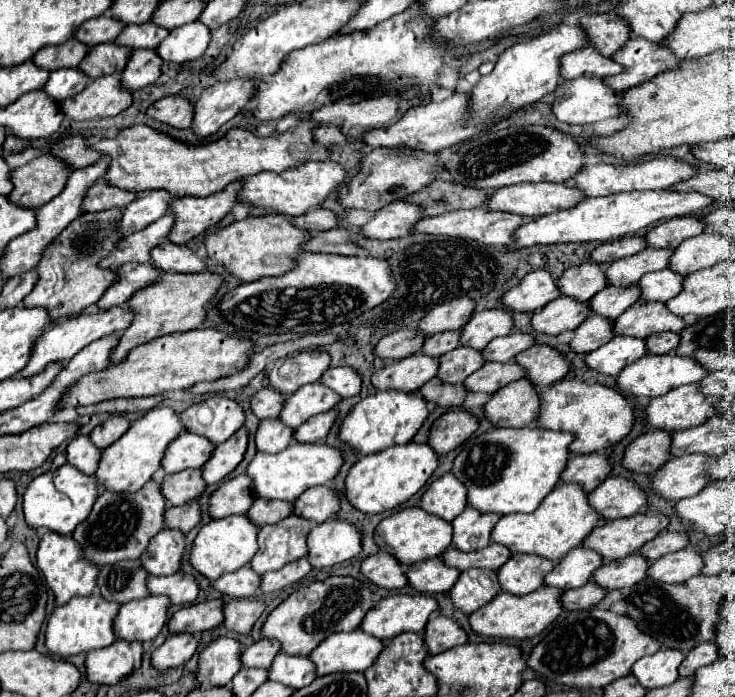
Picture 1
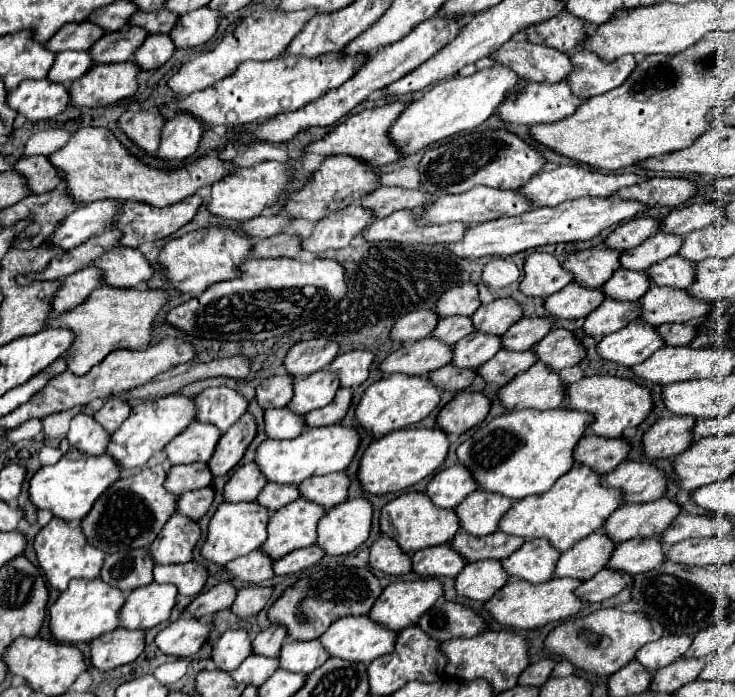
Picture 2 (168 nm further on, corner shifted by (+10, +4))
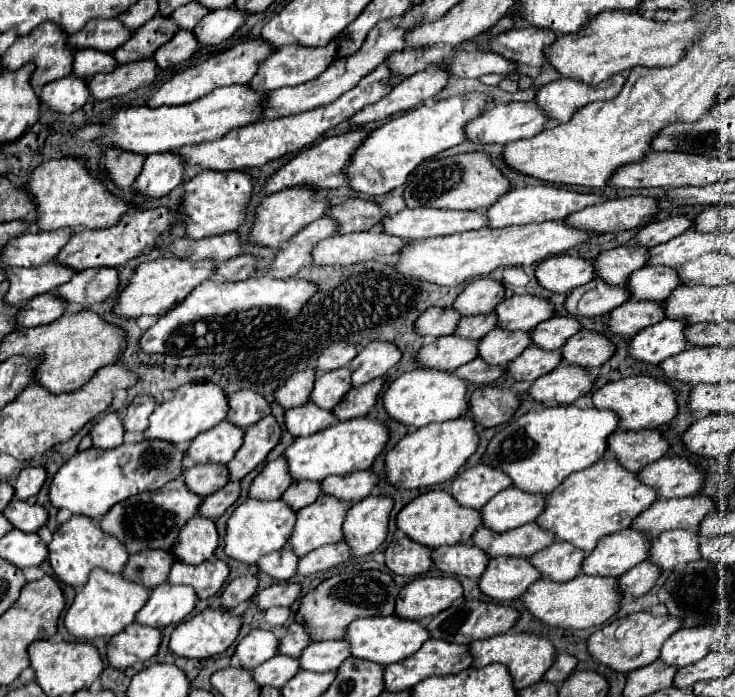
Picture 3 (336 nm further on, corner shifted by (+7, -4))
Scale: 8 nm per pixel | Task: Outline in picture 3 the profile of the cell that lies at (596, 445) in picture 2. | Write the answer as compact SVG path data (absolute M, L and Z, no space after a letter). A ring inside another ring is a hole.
M617 430L607 440L607 452L629 472L637 472L643 466L663 458L669 444L657 430L623 432Z

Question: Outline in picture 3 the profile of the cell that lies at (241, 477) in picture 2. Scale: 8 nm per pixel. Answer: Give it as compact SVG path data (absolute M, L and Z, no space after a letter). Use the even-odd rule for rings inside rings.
M277 458L255 476L247 496L255 500L279 500L289 484L291 478L287 478L287 462L283 462L283 458Z

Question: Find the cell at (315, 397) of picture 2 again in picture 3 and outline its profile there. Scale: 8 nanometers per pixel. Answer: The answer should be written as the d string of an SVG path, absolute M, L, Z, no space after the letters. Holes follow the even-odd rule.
M345 368L327 372L317 376L313 392L311 392L311 402L321 406L323 410L333 410L341 402L341 398L347 394L351 388L351 372Z

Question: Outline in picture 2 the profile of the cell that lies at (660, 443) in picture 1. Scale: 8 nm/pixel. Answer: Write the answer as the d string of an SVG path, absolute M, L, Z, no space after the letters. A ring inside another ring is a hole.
M662 416L646 434L644 434L644 454L654 458L674 458L692 446L692 426L696 418L680 416Z

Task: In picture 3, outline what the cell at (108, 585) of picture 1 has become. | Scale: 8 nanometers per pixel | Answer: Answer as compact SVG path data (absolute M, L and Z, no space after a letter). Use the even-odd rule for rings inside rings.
M143 550L139 554L131 554L127 566L123 568L121 576L129 582L137 582L149 590L163 584L167 578L167 570L175 558L167 550Z

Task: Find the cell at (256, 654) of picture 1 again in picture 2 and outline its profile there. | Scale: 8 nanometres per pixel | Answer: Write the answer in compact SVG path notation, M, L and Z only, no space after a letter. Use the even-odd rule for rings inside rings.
M274 624L266 630L262 630L252 646L254 646L254 654L262 654L262 656L280 656L280 646L286 640L286 630L280 624Z

